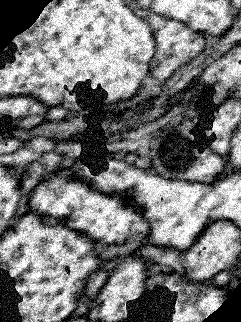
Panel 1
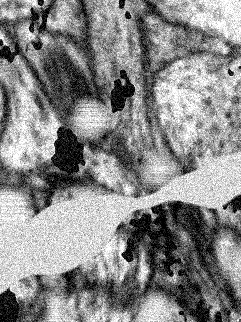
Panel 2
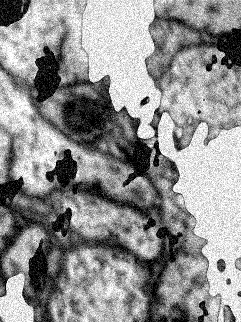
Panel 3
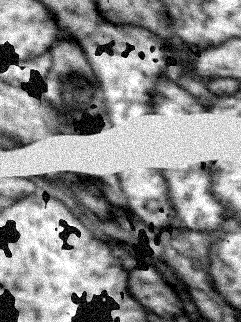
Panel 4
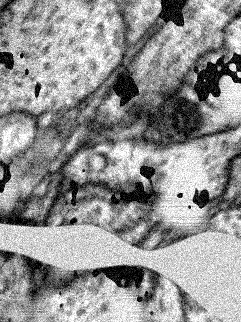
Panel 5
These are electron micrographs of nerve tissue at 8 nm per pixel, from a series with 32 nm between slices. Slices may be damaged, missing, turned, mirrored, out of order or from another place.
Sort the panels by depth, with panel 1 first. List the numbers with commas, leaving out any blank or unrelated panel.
1, 3, 4, 5, 2

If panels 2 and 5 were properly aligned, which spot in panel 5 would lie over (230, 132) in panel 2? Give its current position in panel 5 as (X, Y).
(33, 66)

